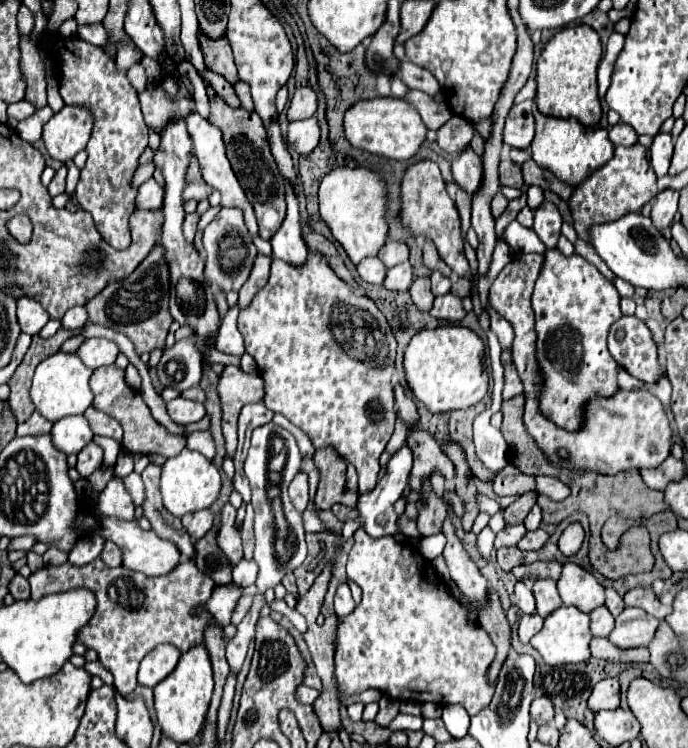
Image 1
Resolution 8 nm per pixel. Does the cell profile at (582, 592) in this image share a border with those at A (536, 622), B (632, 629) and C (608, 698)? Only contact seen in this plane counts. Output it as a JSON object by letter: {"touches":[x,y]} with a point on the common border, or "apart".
{"A":"apart","B":"apart","C":"apart"}

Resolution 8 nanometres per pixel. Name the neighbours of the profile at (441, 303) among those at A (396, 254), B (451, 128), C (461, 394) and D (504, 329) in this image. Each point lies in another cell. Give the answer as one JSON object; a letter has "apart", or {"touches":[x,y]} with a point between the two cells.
{"A":"apart","B":"apart","C":{"touches":[449,322]},"D":"apart"}

